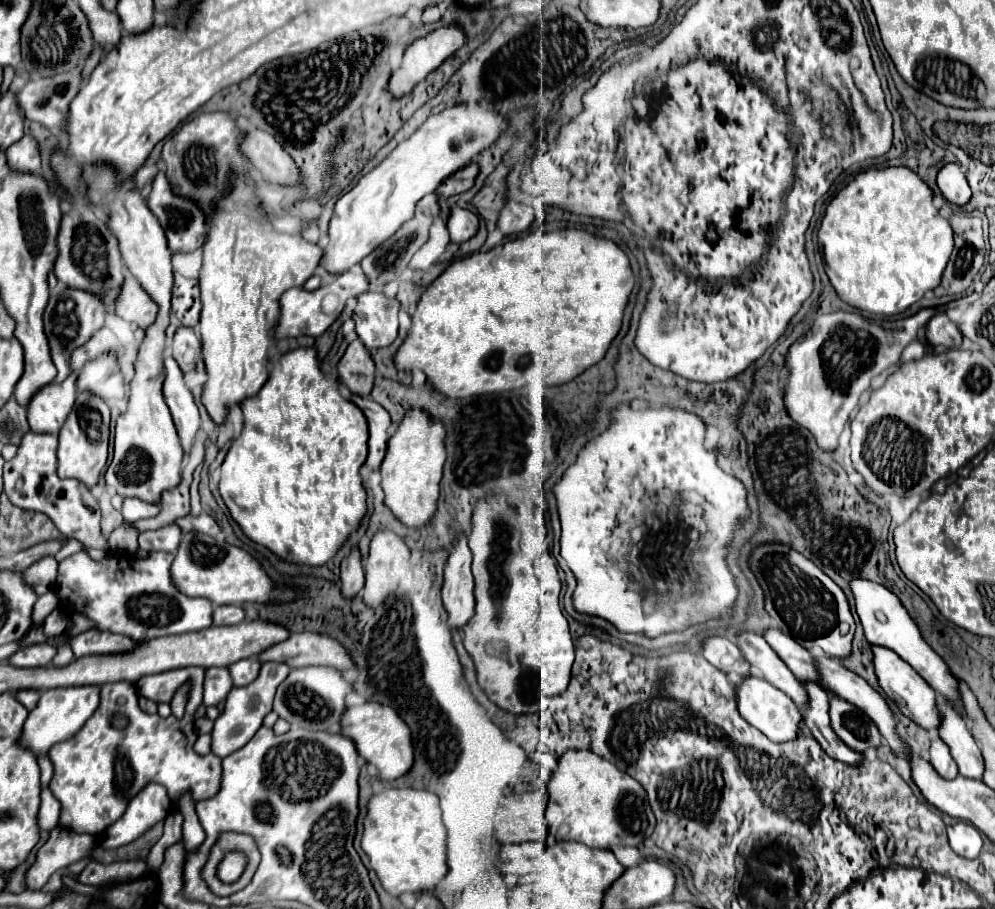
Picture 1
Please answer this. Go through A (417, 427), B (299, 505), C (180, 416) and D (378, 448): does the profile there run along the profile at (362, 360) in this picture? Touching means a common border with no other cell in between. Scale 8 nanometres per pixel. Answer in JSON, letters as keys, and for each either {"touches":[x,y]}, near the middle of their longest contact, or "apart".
{"A":"apart","B":{"touches":[339,380]},"C":"apart","D":{"touches":[360,395]}}

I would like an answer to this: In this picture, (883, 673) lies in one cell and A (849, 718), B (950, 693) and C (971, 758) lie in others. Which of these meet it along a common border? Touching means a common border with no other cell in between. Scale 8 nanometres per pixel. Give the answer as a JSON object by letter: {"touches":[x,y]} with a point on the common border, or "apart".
{"A":"apart","B":{"touches":[909,664]},"C":{"touches":[937,712]}}

